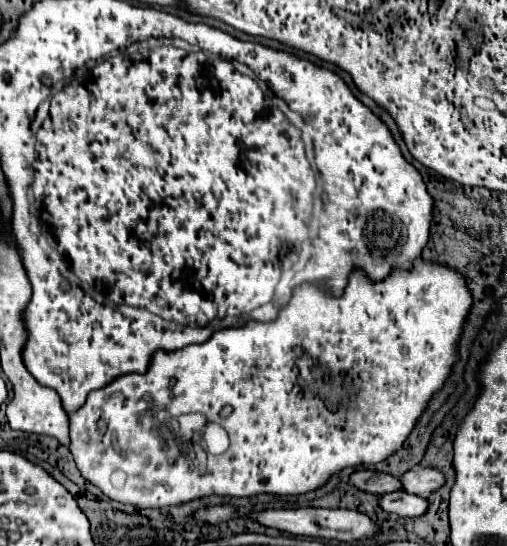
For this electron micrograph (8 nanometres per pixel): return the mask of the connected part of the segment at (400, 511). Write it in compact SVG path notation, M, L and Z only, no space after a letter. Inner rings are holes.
M392 492L380 498L380 506L386 512L394 512L398 516L424 516L428 512L428 500L410 492Z

